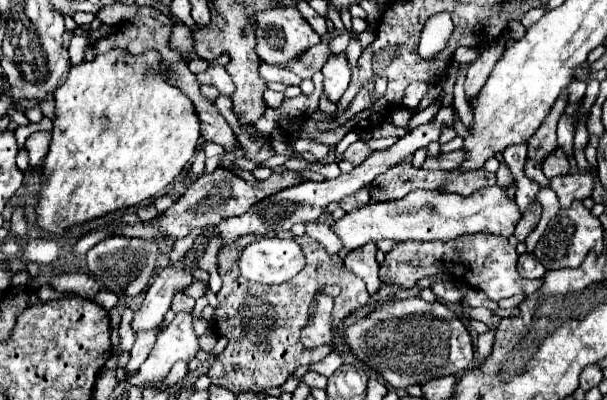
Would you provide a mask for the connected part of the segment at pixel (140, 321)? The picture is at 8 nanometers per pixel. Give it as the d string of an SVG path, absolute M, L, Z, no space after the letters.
M198 234L194 244L186 250L186 254L178 262L166 266L156 276L156 280L150 284L150 288L144 294L140 310L134 314L132 328L136 332L146 328L156 328L158 322L164 320L164 314L170 310L174 294L192 284L194 280L192 272L198 268L198 262L206 254L206 248L208 248L206 236Z

